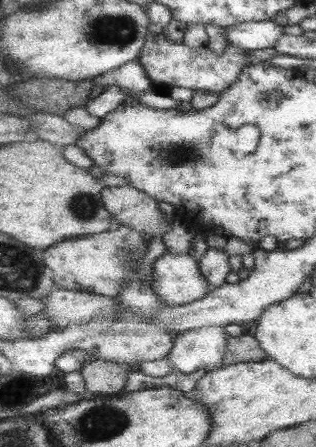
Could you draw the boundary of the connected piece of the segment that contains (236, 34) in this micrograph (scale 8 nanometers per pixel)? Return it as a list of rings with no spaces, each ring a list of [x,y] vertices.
[[[249,21],[223,27],[228,45],[256,51],[275,47],[277,41],[285,36],[283,26],[274,21]]]

